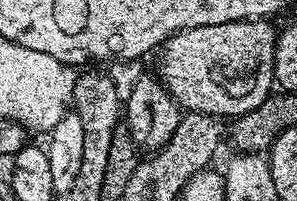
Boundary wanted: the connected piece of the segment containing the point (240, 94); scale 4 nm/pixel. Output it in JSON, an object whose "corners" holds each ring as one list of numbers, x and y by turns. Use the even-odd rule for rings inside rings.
{"corners":[[238,19,237,21,229,21,221,25,201,25,197,29,185,29,178,31,176,35,170,35,165,42,161,44,159,55,159,71,157,70,158,78,163,80,163,85,171,96,174,97,175,102,179,104,184,112,196,111,202,115,213,115,216,117,241,116,249,113,253,109,257,109,262,102,273,94,273,88,276,86,275,82,275,40,277,38,276,28,270,27,270,22,267,19]]}

